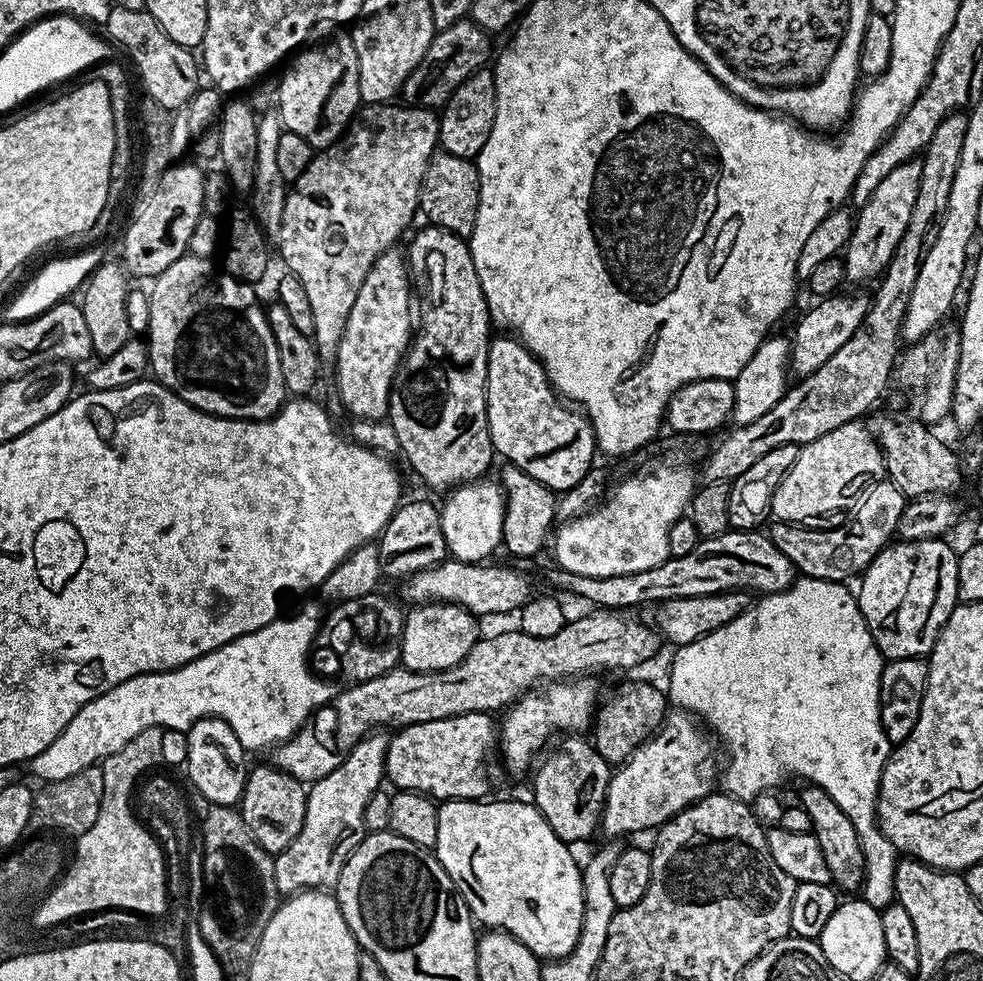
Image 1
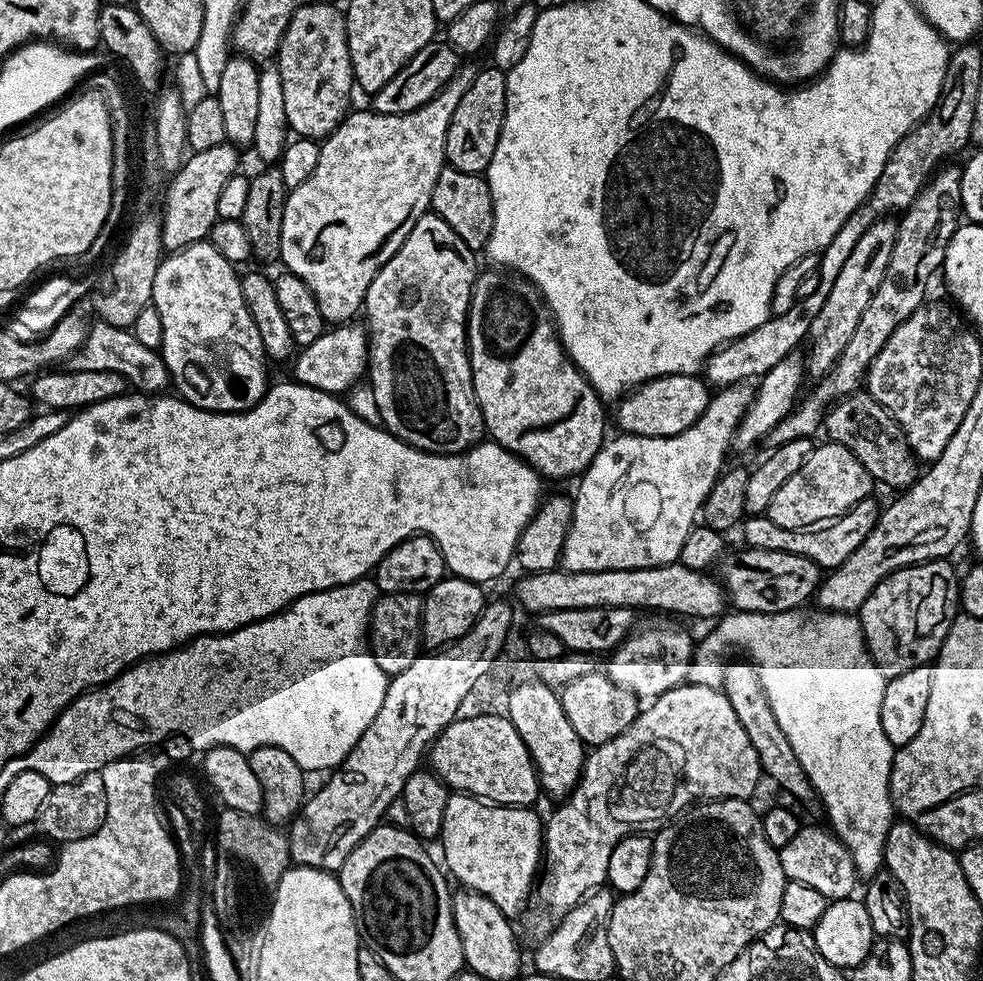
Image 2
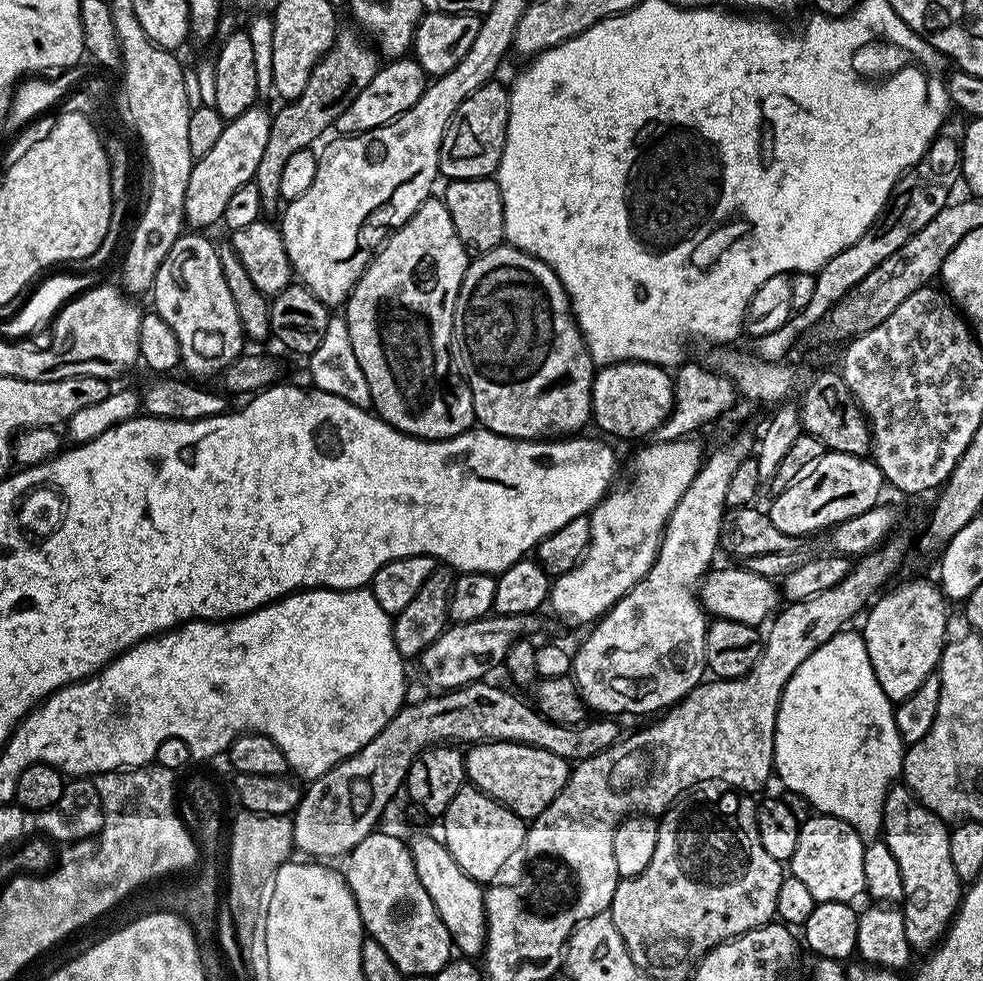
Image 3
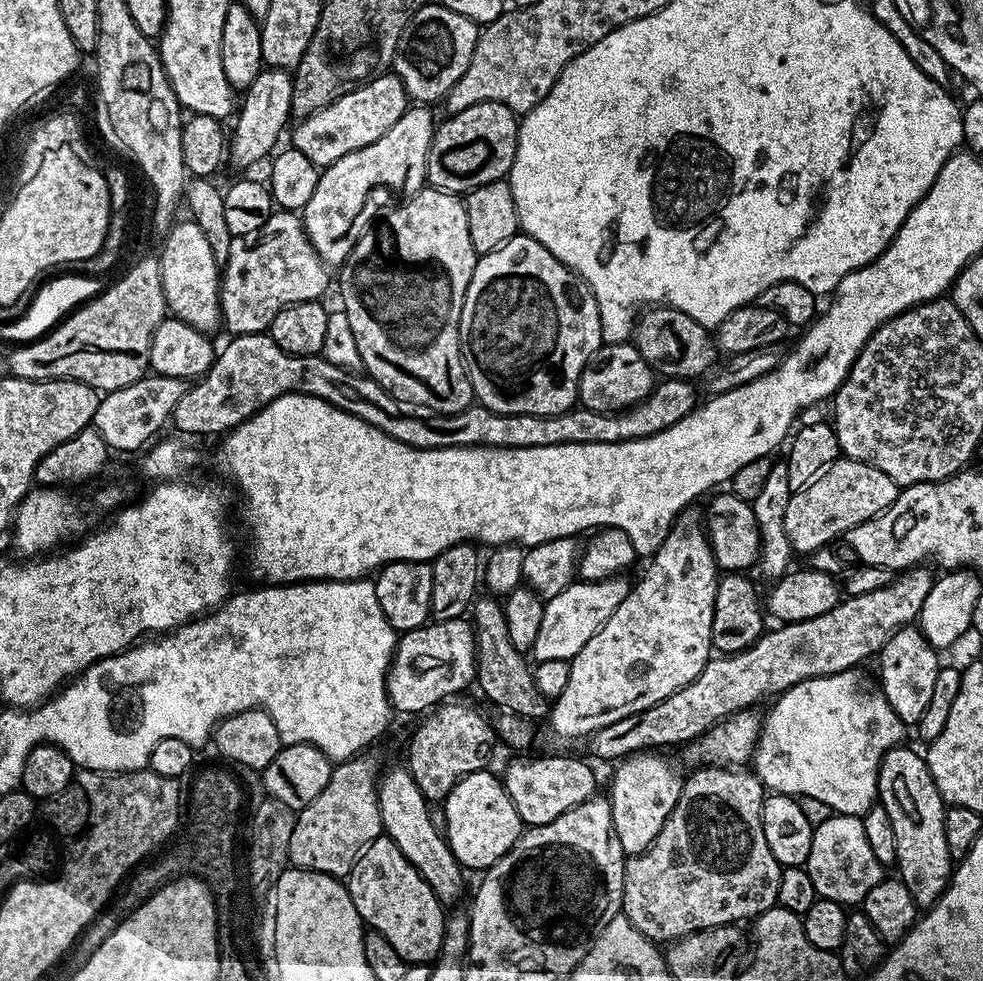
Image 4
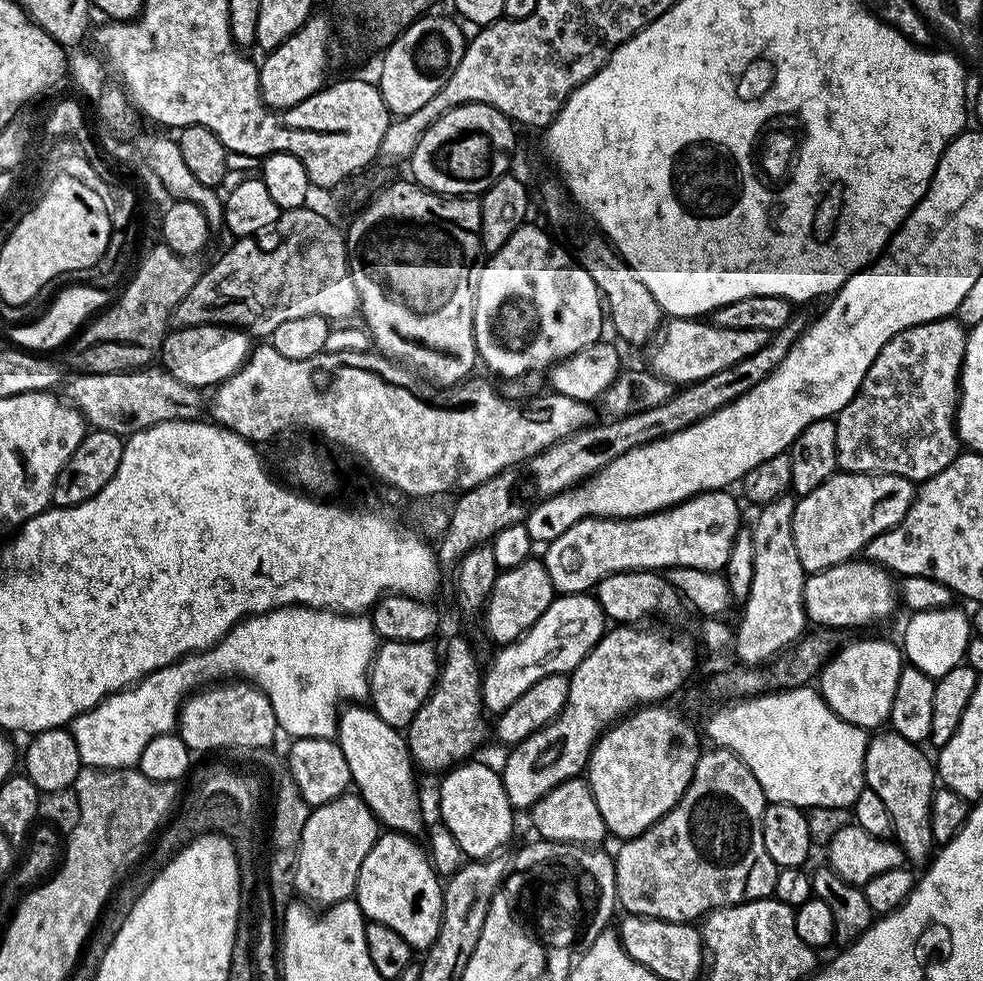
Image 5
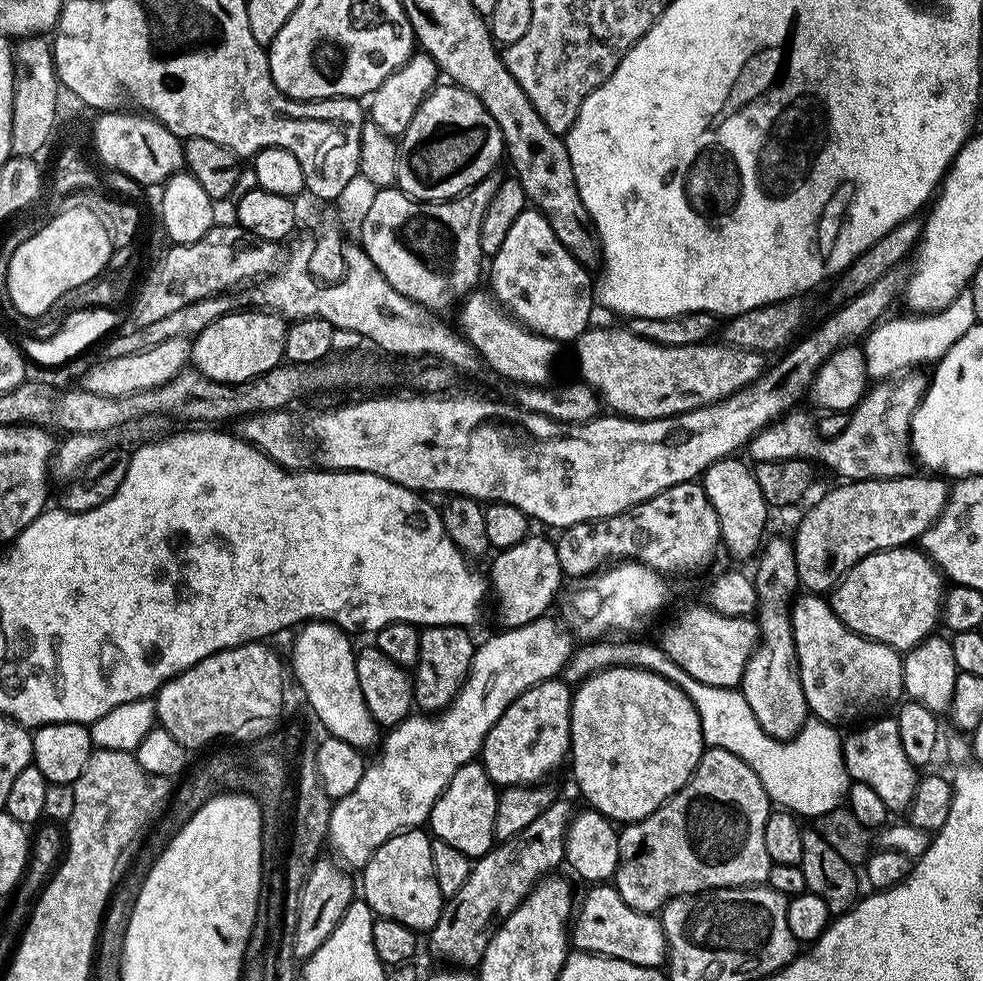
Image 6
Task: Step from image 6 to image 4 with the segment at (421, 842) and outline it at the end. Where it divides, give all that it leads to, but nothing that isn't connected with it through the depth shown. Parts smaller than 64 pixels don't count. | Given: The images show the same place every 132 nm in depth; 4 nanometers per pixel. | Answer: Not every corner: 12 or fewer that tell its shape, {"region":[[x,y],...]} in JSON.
{"region":[[393,840],[346,878],[405,962],[439,956],[445,909]]}

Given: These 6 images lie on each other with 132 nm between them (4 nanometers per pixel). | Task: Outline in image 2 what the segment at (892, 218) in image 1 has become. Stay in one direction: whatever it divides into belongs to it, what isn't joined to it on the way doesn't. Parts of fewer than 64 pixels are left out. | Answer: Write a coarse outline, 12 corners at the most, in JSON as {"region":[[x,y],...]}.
{"region":[[897,221],[874,222],[846,258],[806,337],[825,376],[890,266]]}

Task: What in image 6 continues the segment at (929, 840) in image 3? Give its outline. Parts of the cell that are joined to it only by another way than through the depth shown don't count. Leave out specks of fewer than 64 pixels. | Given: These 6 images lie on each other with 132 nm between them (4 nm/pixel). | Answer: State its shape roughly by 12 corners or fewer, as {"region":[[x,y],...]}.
{"region":[[898,722],[845,735],[849,777],[870,786],[889,813],[907,813],[918,768]]}

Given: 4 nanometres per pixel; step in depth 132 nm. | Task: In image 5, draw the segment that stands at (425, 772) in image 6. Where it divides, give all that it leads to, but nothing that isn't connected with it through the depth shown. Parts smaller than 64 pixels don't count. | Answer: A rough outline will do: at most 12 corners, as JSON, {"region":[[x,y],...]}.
{"region":[[557,595],[483,669],[485,709],[570,674],[605,631],[595,595]]}

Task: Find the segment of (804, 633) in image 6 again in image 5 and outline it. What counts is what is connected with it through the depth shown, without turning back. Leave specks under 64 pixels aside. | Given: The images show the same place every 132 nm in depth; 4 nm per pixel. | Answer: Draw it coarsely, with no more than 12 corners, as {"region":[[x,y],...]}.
{"region":[[876,638],[833,653],[818,691],[874,730],[893,708],[901,647]]}

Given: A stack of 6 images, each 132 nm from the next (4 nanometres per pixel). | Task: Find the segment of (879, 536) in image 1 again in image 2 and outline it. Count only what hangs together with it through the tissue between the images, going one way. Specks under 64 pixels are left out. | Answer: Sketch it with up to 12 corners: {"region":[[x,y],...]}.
{"region":[[869,498],[823,526],[786,530],[748,516],[743,543],[842,566],[882,511]]}

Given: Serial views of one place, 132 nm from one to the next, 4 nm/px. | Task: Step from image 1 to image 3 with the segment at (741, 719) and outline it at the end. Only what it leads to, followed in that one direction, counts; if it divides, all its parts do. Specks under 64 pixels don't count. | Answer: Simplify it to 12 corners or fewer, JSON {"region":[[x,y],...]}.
{"region":[[864,637],[790,682],[774,772],[865,842],[906,745]]}

